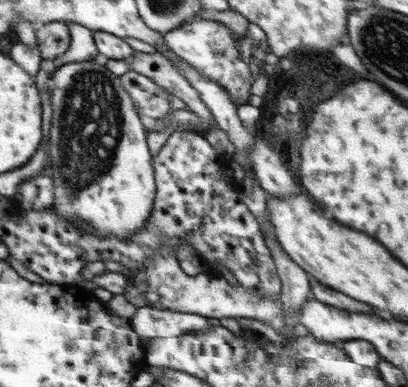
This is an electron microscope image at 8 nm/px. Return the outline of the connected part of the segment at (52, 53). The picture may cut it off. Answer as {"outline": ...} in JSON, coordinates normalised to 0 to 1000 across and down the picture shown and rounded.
{"outline":[[[132,54],[91,70],[91,98],[105,152],[132,152],[169,132],[179,96],[162,57]]]}

